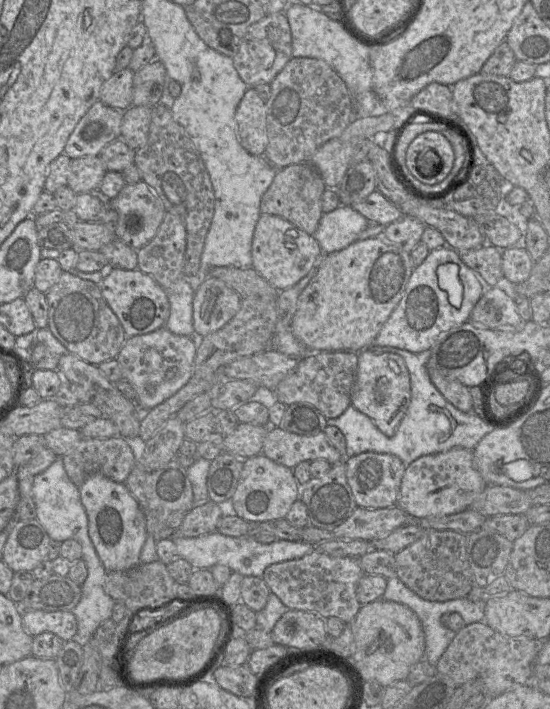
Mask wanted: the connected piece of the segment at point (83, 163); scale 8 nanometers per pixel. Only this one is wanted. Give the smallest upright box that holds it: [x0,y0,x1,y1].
[67,155,106,194]

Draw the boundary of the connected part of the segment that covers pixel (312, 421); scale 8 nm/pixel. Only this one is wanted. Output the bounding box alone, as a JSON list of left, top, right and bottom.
[279,402,327,435]

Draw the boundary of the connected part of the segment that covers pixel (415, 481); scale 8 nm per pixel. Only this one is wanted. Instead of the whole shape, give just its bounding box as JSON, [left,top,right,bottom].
[396,447,487,519]

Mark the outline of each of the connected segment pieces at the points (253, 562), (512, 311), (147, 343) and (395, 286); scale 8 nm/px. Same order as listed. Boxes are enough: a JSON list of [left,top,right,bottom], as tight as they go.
[[174,531,315,577],[470,287,523,331],[116,327,197,412],[290,236,414,352]]

